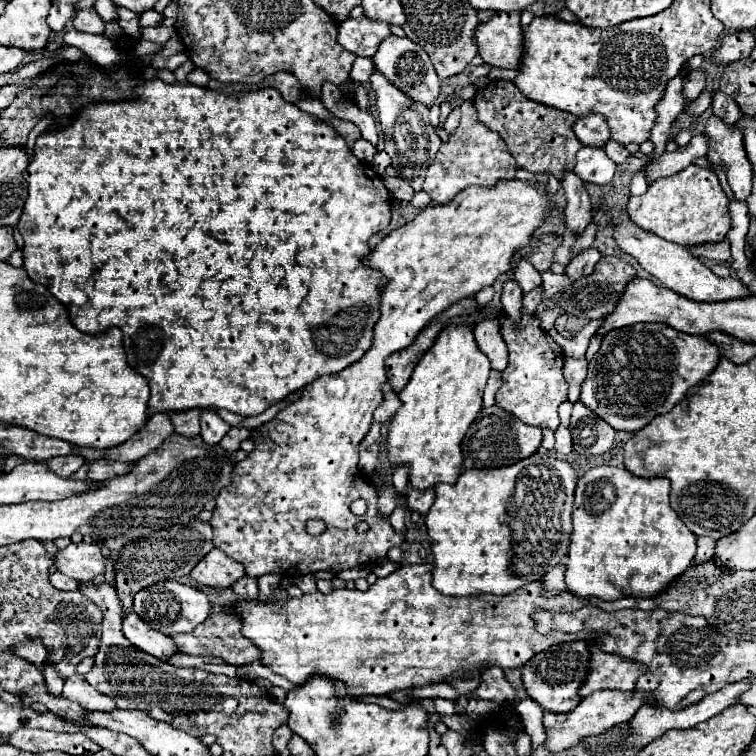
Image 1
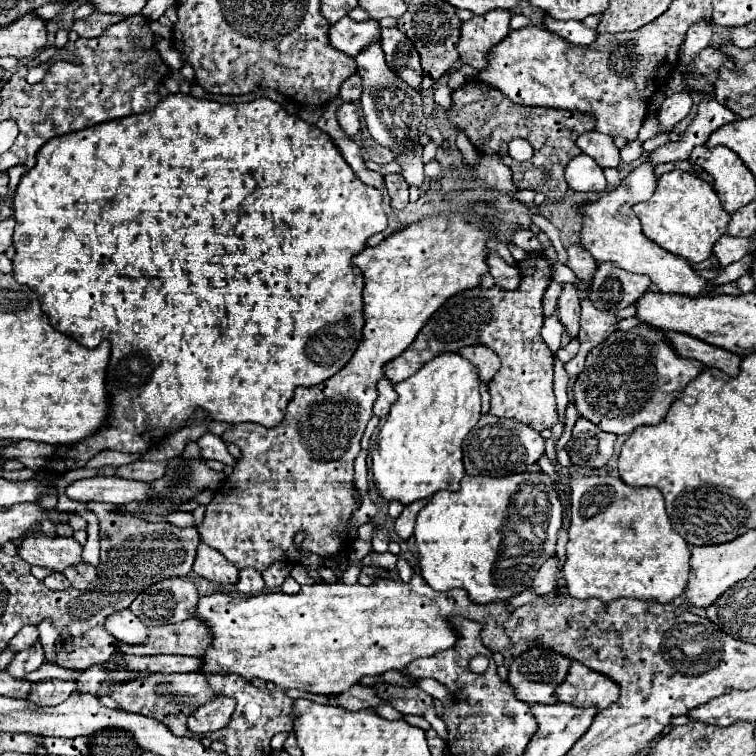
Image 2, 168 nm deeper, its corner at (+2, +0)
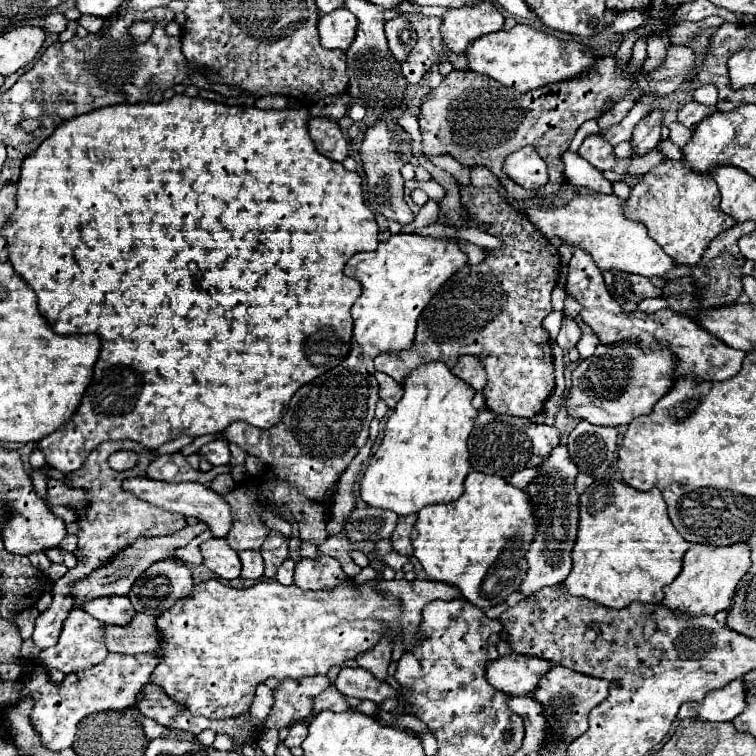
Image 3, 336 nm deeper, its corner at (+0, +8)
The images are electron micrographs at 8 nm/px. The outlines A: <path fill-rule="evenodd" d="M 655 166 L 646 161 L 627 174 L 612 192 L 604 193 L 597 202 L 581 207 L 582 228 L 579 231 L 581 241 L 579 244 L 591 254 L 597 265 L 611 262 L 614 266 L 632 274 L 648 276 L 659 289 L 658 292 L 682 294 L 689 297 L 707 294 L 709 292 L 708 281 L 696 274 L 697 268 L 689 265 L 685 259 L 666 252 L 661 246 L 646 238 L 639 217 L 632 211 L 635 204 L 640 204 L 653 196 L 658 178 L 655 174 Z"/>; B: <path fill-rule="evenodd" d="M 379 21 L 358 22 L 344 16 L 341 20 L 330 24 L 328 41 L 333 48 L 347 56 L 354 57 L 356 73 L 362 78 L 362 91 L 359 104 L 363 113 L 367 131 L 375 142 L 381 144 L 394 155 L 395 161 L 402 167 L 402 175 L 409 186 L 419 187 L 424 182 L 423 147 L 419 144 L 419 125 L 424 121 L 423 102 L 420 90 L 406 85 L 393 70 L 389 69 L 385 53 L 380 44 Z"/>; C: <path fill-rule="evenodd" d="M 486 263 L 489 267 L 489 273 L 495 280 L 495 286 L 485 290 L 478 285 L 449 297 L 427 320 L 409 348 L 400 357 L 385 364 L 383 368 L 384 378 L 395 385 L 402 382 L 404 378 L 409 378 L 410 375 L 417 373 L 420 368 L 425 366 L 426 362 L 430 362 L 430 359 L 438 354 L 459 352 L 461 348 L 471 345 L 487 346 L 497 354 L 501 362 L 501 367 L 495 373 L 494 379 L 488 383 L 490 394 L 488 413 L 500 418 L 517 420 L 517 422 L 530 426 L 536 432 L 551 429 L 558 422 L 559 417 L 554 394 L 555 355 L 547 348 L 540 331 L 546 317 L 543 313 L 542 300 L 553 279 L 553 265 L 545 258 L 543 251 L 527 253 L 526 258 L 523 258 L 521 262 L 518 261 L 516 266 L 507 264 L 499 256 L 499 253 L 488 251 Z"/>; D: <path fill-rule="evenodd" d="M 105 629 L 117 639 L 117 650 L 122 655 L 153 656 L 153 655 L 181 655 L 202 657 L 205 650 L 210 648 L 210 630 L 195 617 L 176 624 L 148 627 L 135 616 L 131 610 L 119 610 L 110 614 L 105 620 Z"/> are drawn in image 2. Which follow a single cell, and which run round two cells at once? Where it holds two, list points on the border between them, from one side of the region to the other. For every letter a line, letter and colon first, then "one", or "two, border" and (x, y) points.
A: one
B: two, border (379, 39), (368, 43), (354, 57)
C: two, border (516, 265), (519, 280), (514, 289), (507, 290), (495, 285)
D: two, border (147, 626), (146, 637), (140, 643), (118, 642)

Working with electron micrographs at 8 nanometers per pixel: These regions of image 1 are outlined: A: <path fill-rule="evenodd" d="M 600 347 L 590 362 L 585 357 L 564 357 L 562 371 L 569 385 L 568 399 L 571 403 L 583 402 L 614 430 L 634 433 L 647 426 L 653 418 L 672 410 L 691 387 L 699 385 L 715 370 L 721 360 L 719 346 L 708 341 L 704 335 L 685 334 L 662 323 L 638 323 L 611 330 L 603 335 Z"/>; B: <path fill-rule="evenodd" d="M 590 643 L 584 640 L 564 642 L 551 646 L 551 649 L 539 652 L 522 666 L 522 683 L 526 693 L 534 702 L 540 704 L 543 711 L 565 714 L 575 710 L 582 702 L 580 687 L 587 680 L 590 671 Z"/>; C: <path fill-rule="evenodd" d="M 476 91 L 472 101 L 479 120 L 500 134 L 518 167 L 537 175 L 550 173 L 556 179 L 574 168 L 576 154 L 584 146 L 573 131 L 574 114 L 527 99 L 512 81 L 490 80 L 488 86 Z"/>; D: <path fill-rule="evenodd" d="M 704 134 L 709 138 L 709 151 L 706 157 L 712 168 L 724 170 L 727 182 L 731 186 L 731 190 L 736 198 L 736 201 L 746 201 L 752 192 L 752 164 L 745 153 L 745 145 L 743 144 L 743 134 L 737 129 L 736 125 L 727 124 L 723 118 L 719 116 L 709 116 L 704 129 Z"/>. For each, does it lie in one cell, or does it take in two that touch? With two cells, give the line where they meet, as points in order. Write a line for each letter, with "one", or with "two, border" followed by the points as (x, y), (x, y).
A: two, border (588, 362), (587, 373), (580, 386), (579, 400)
B: one
C: one
D: one

